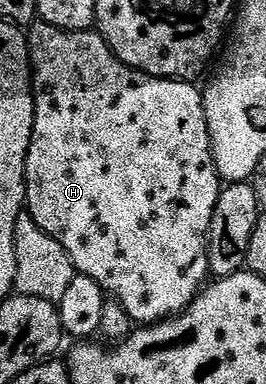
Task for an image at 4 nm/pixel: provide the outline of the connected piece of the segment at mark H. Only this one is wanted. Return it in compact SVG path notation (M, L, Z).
M44 21L34 22L33 26L28 28L27 42L29 44L29 62L33 73L33 132L31 133L31 145L27 149L27 157L25 158L25 207L27 214L35 221L35 225L39 225L39 229L43 229L43 233L47 233L51 237L55 237L55 241L59 241L59 245L63 245L63 249L67 249L67 257L71 257L73 269L76 274L91 277L91 281L96 283L105 290L106 296L112 297L121 303L123 309L130 315L132 322L137 325L148 325L151 323L159 323L162 319L168 319L175 315L180 315L185 308L192 305L194 299L201 294L206 286L207 280L210 278L209 269L209 229L211 227L211 217L217 208L217 199L221 196L223 180L217 173L217 166L213 163L213 150L211 149L211 137L207 129L207 113L205 112L205 101L200 90L196 91L194 84L189 81L180 79L157 79L153 75L144 75L141 71L134 71L128 67L123 61L119 61L115 57L115 53L109 47L109 42L102 36L97 34L96 30L88 31L64 31L58 27L52 27L51 24Z

